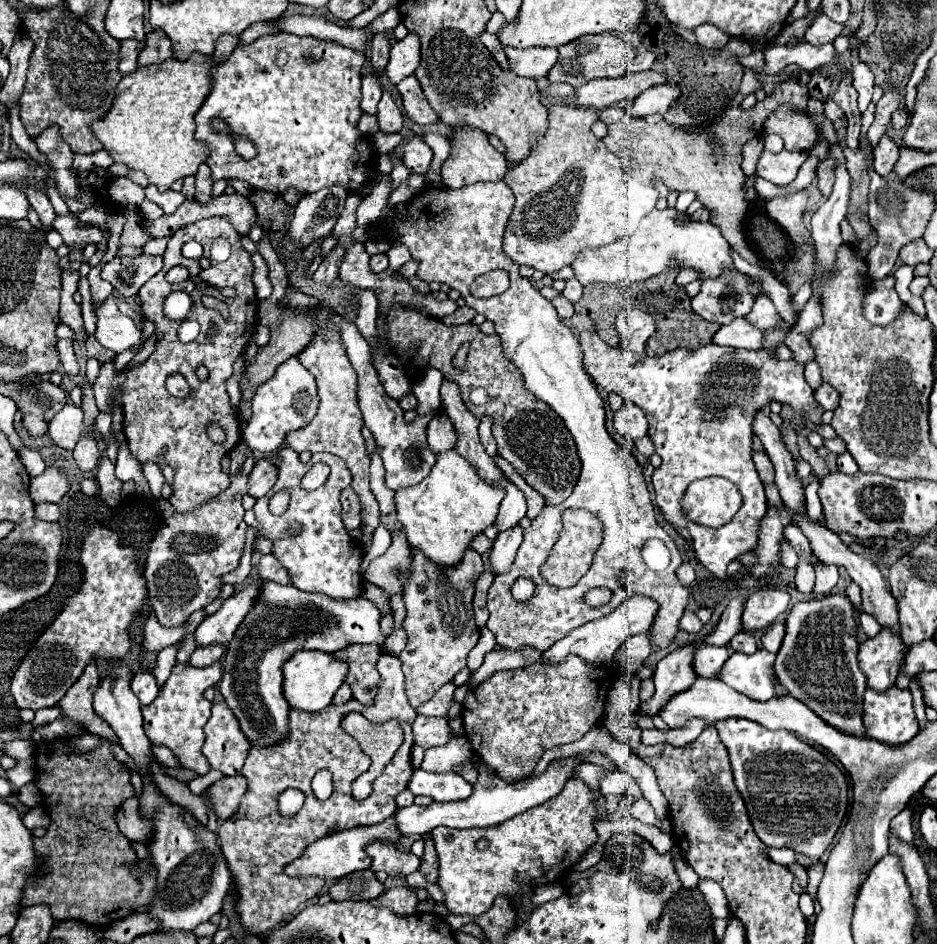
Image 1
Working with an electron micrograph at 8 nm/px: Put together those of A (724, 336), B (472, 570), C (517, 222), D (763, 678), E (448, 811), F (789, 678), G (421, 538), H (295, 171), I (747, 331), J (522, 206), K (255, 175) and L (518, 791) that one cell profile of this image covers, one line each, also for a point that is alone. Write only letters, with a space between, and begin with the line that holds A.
A I
B
C J
D
E L
F
G
H K

